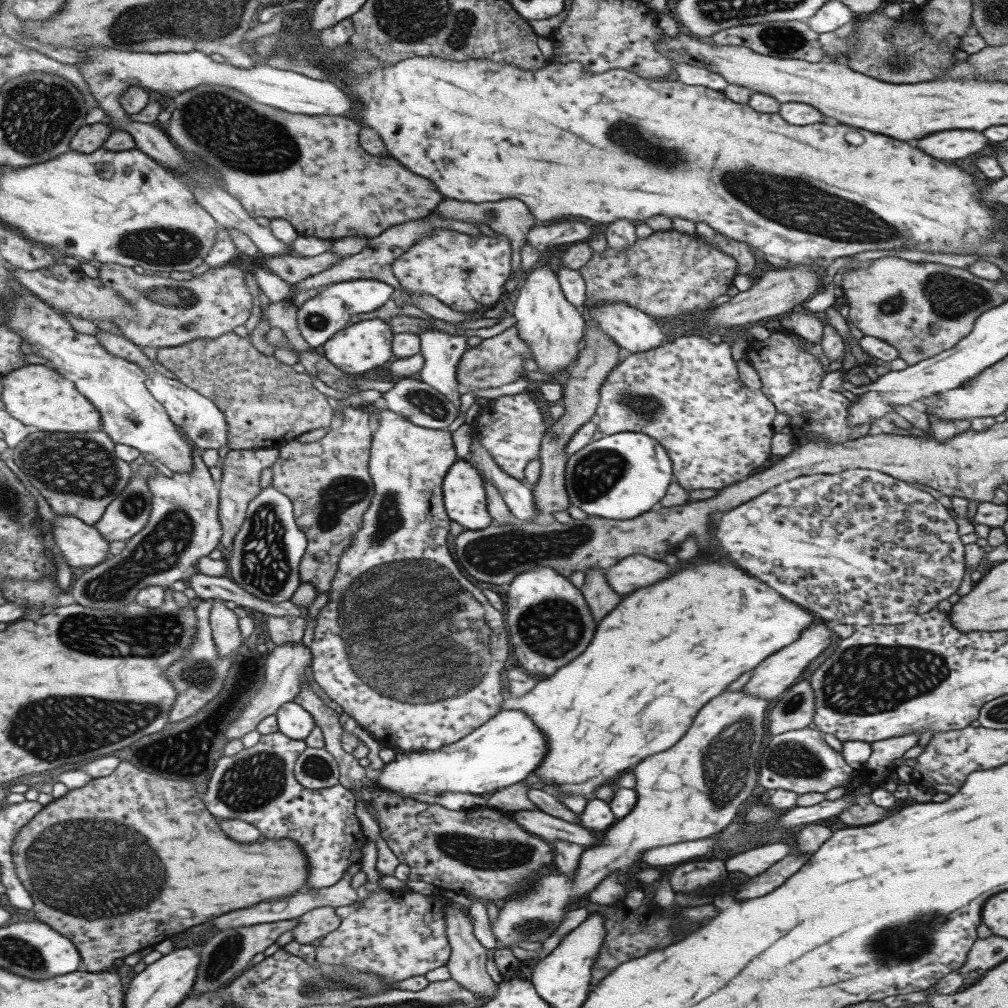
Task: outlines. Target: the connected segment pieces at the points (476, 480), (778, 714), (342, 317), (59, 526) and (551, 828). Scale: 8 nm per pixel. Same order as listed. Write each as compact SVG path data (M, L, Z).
M464 459L458 461L448 469L443 480L443 501L449 520L460 524L465 530L478 531L490 527L491 515L487 509L486 490L484 480L478 468Z
M807 680L794 683L778 697L778 702L767 714L768 732L772 736L791 730L806 728L814 722L816 700Z
M360 279L330 284L297 308L296 322L304 340L314 348L320 347L347 326L352 315L377 310L386 304L394 287L376 279Z
M58 516L53 532L55 550L62 555L69 566L80 568L81 566L96 566L102 562L106 562L110 543L102 538L102 533L95 526L86 525L82 520L74 516Z
M541 810L510 811L508 818L514 819L528 832L548 841L566 840L566 842L574 842L580 844L580 846L590 847L598 844L598 840L600 840L586 827L551 816Z

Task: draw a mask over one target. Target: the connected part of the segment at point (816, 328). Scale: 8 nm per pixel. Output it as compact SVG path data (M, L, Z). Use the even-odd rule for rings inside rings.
M801 308L780 320L783 330L793 331L808 342L821 343L824 330L824 318L817 313L811 313Z

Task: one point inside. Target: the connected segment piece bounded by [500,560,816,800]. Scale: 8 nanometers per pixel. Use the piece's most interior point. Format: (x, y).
(686, 638)

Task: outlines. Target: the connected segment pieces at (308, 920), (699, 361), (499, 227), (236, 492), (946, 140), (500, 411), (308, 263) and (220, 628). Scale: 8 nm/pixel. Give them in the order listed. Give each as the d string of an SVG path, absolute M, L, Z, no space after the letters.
M320 906L312 908L308 912L300 915L297 919L297 928L293 929L294 938L300 944L311 944L314 940L326 936L339 928L339 916L332 906Z
M676 335L673 341L670 341L658 348L652 348L646 352L631 354L626 359L619 362L603 381L599 389L599 403L595 415L595 421L598 429L605 435L618 434L618 432L642 432L652 436L654 440L665 449L670 460L672 460L672 472L676 482L684 490L700 490L700 488L713 488L719 490L737 483L743 478L752 475L756 468L760 468L771 456L771 443L773 439L772 425L777 411L772 402L762 393L761 389L748 388L742 383L738 376L737 362L732 356L732 342L721 342L713 344L701 335L685 336Z
M443 197L440 204L432 210L432 213L444 215L446 219L456 219L466 221L479 226L480 222L486 224L496 233L506 235L510 239L512 247L512 264L510 266L510 276L517 278L521 274L519 266L521 263L521 248L527 244L527 234L534 225L540 222L528 212L526 204L520 200L500 200L500 202L482 202L482 204L472 204L472 202L462 202L462 200L454 200L452 198Z
M262 448L250 450L230 450L222 464L222 479L219 488L219 520L223 529L221 548L231 548L234 536L244 525L248 504L260 492L261 470L270 468L277 463L279 450L275 448Z
M934 132L918 140L916 148L938 158L958 160L986 148L988 140L980 132Z
M522 393L490 400L482 407L479 417L472 424L472 429L478 436L479 444L490 454L500 470L516 480L524 481L526 465L530 460L539 459L542 439L548 430L543 420L536 402L526 393Z
M330 251L313 257L296 257L284 254L284 256L263 258L262 266L294 285L309 276L314 276L326 268L330 268L330 266L334 266L334 264L338 264L340 260L342 257L338 253Z
M212 599L209 624L220 659L230 656L234 650L239 650L244 645L245 639L238 627L238 619L234 611L225 605L224 600Z

